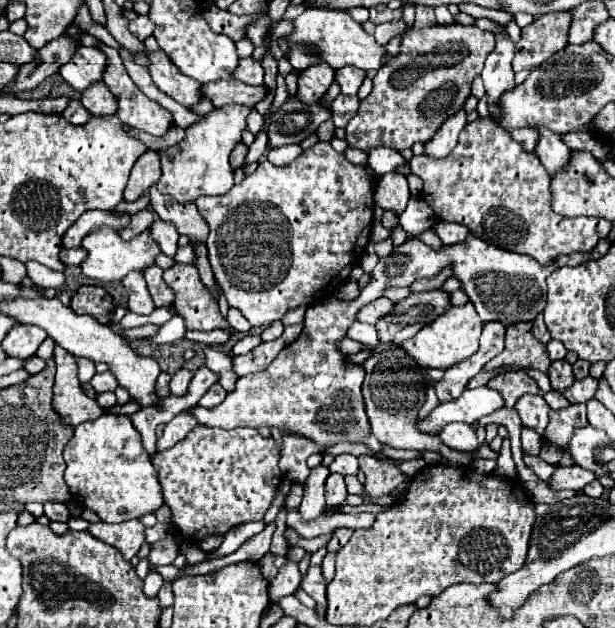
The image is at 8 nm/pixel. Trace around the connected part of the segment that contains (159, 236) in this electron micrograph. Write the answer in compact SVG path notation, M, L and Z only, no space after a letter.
M154 220L154 224L150 226L150 230L152 230L152 238L158 242L160 250L162 250L166 256L174 258L174 256L176 256L176 250L178 250L176 242L178 242L178 236L180 236L180 234L176 232L174 224L162 222L162 220Z

